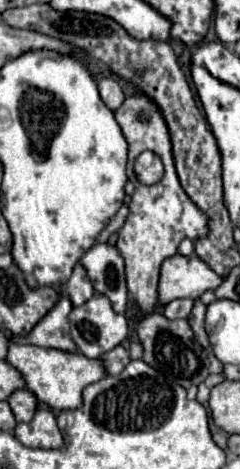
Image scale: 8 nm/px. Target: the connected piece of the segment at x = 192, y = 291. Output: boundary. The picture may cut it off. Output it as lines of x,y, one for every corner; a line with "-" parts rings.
174,255
166,259
160,267
158,301
160,305
166,305
182,297
198,299
204,291
216,289
218,285
222,285
222,281
224,279
216,275
196,255
190,255
190,257

